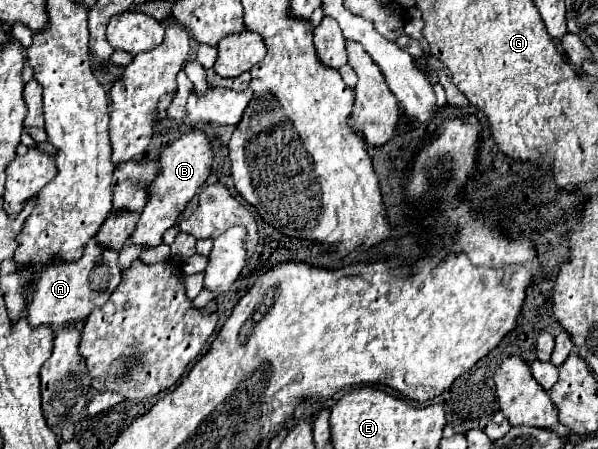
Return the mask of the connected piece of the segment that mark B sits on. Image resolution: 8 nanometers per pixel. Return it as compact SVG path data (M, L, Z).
M191 129L189 133L185 133L175 143L163 149L161 175L153 181L149 191L149 201L141 213L141 219L137 221L137 229L131 235L135 245L155 247L163 241L163 233L177 223L187 203L205 185L207 177L211 175L211 163L213 163L213 145L211 145L211 137L203 129Z

